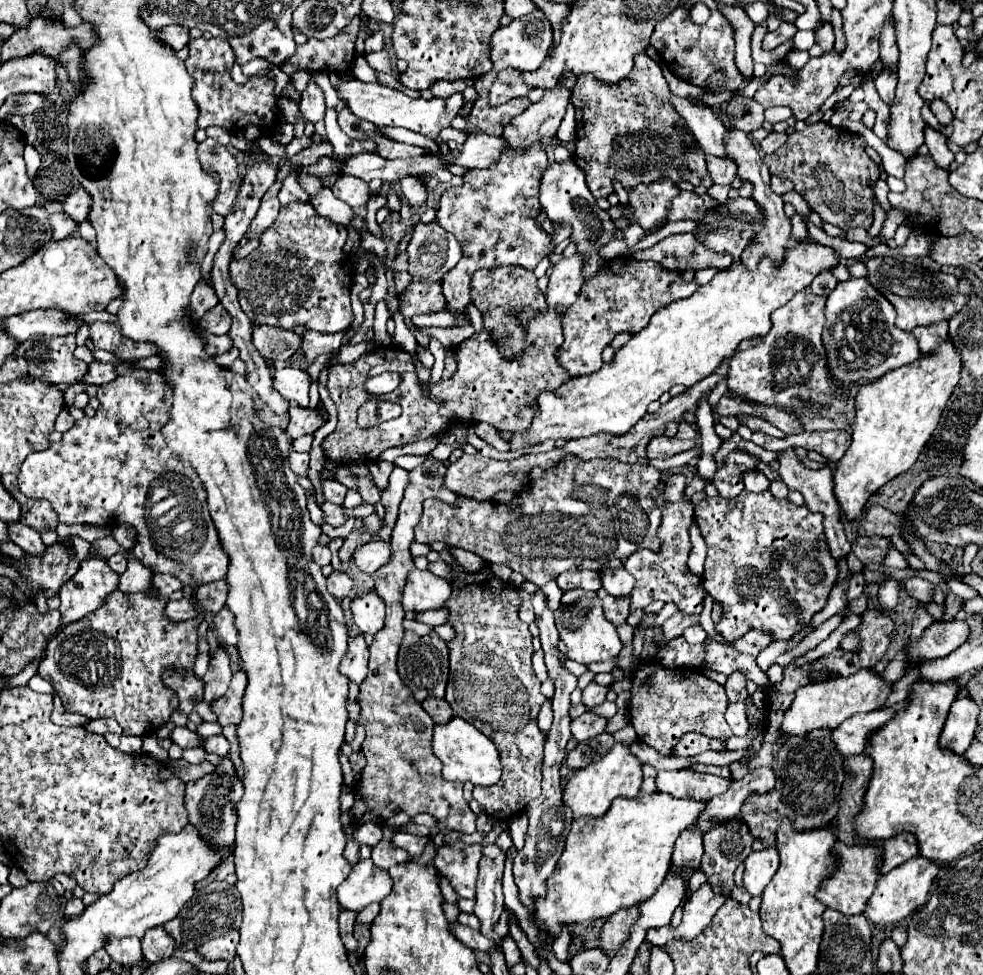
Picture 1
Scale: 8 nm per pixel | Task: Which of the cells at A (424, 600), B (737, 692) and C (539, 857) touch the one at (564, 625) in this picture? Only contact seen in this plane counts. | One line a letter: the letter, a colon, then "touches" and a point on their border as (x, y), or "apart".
A: apart
B: apart
C: touches (556, 626)

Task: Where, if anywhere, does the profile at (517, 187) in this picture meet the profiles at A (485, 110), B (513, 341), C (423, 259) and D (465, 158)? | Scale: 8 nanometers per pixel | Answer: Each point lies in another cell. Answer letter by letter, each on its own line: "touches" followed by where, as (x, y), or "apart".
A: touches (512, 119)
B: touches (490, 268)
C: touches (458, 243)
D: touches (489, 165)

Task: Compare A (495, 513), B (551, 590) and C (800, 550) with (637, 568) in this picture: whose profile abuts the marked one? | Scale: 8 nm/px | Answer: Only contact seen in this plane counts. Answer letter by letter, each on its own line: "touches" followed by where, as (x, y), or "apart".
A: touches (656, 535)
B: apart
C: touches (704, 586)

